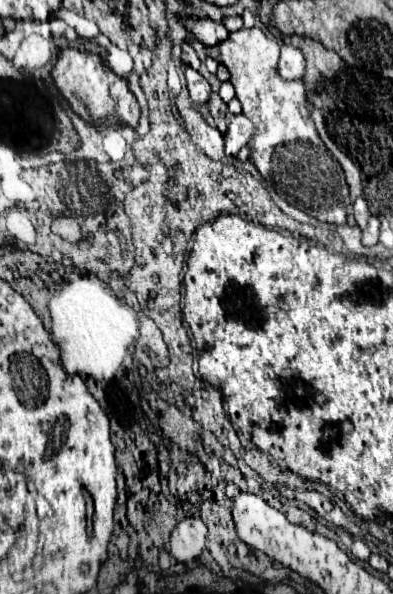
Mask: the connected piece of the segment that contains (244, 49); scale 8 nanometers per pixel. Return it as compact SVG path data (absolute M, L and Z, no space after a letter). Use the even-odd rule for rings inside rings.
M254 26L252 30L242 28L232 32L228 40L216 46L206 46L204 50L206 56L214 56L228 68L230 82L242 102L242 114L256 126L250 140L250 152L262 178L278 190L288 204L308 212L316 220L346 224L346 206L350 204L350 198L344 172L314 128L304 100L303 81L288 82L278 76L278 42L268 40L264 32Z

